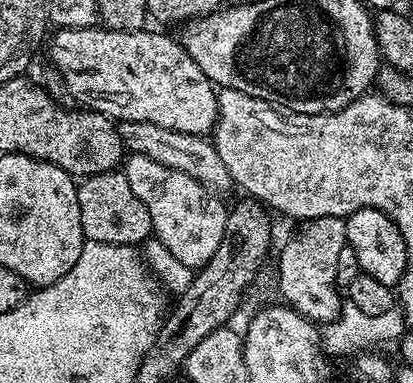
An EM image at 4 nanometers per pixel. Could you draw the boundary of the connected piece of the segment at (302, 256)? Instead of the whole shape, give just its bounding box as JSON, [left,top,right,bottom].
[278,216,347,324]

